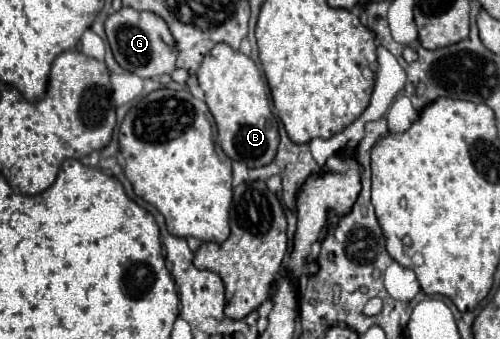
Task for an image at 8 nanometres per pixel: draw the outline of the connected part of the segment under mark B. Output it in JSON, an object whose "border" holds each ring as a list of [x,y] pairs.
{"border":[[[217,44],[205,56],[197,78],[201,90],[205,92],[205,104],[215,118],[217,140],[223,152],[231,160],[243,162],[249,168],[267,166],[267,162],[275,158],[275,150],[279,146],[279,128],[269,108],[265,80],[255,62],[227,44]]]}

